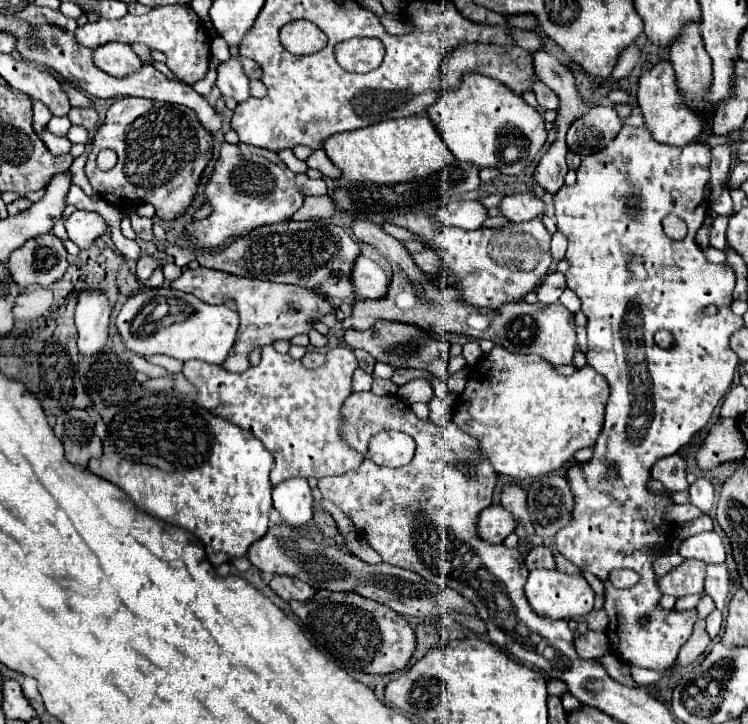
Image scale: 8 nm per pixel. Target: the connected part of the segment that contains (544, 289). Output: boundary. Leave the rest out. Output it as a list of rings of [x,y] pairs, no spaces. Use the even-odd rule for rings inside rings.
[[[549,273],[535,289],[539,303],[555,303],[565,291],[565,277],[561,273]]]

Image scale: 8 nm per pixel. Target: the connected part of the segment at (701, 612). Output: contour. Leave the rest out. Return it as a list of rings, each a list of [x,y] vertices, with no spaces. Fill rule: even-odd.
[[[703,595],[701,599],[699,599],[699,603],[697,603],[697,617],[699,619],[705,619],[713,609],[715,609],[715,605],[713,605],[713,599],[711,597],[707,597],[707,595]]]

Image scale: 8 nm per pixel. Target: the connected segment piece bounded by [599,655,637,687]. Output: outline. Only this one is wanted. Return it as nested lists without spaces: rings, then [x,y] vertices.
[[[605,655],[605,657],[601,657],[599,659],[601,663],[603,663],[603,667],[607,669],[607,673],[609,673],[609,677],[613,677],[615,681],[619,681],[619,683],[623,683],[623,685],[637,685],[631,677],[629,677],[629,665],[625,665],[623,661],[619,661],[615,655]]]

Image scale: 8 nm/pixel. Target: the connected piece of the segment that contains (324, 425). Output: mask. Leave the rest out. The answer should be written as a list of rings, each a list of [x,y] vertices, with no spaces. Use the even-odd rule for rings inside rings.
[[[271,345],[263,347],[263,357],[257,367],[249,367],[245,373],[231,373],[223,367],[205,363],[205,361],[185,361],[183,375],[185,379],[197,389],[195,403],[205,407],[209,413],[223,417],[237,427],[251,431],[269,453],[275,457],[275,467],[271,471],[271,485],[279,485],[293,477],[327,477],[327,475],[341,475],[353,469],[359,469],[363,455],[357,453],[345,437],[339,433],[341,425],[345,423],[341,415],[341,407],[345,399],[353,393],[351,375],[357,369],[357,359],[349,347],[335,347],[325,353],[325,365],[317,369],[307,369],[299,359],[291,355],[277,353]]]

